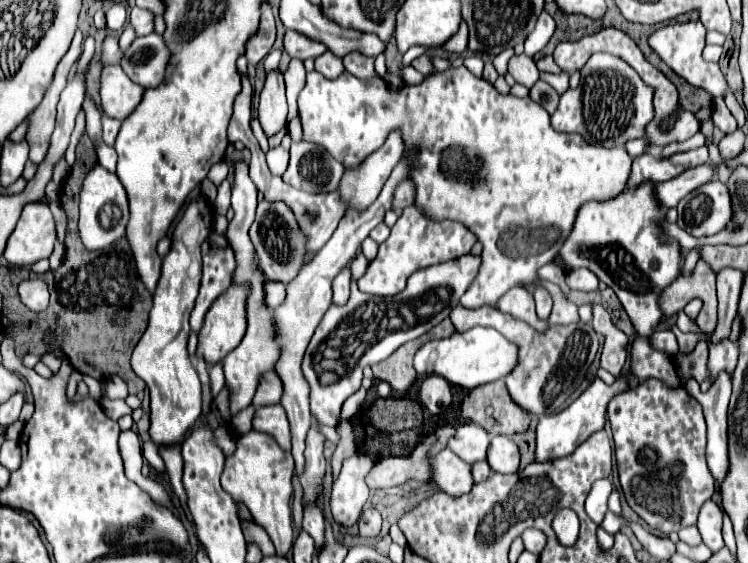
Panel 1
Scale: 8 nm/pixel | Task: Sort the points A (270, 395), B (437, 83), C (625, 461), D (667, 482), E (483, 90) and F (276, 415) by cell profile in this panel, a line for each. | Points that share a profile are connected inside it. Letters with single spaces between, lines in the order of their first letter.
A
B E
C D
F

